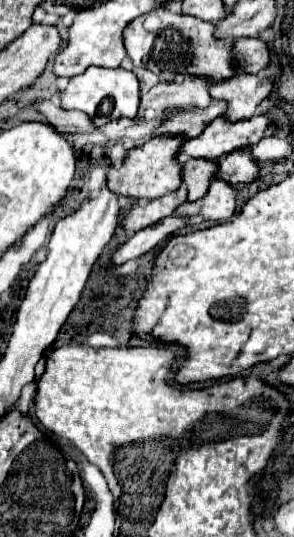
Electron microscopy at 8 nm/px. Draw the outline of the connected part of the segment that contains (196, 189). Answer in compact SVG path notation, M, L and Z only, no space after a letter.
M189 158L183 164L183 182L189 188L189 200L195 202L207 194L207 186L215 180L215 162L207 158Z

